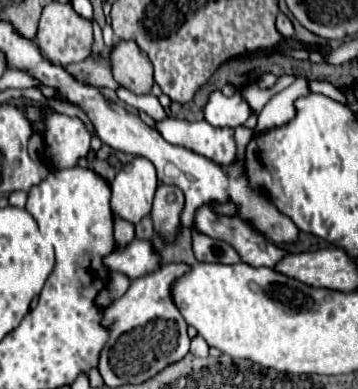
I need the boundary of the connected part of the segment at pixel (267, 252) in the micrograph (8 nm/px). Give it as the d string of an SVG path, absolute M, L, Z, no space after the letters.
M209 206L197 208L193 228L199 234L205 234L209 238L229 242L241 256L241 262L255 266L255 268L259 266L273 268L285 256L285 250L277 248L273 242L269 242L269 238L257 234L257 230L247 226L243 220L221 218L213 214Z

